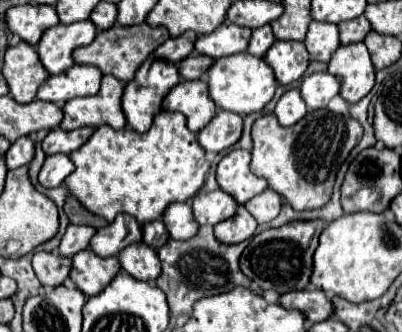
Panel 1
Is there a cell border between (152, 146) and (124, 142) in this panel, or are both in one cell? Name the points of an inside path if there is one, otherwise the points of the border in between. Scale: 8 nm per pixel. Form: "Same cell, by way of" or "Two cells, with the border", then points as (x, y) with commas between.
Same cell, by way of (135, 136)

